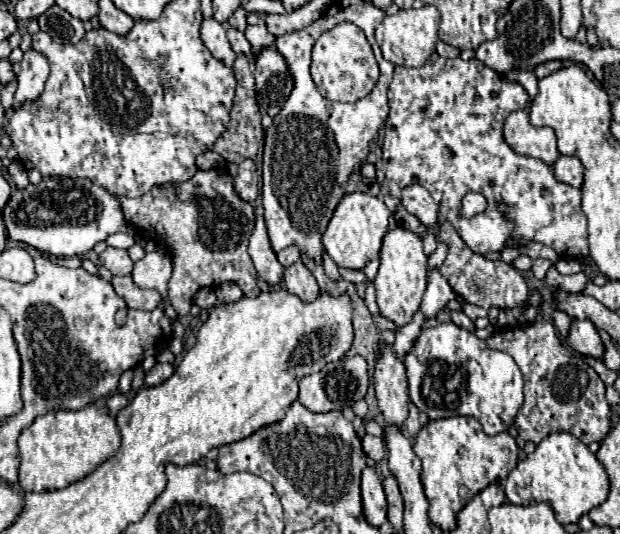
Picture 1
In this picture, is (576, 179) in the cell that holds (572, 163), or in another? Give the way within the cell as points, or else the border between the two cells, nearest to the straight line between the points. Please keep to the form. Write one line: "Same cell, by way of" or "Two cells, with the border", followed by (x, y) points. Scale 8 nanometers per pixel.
Same cell, by way of (579, 177)

